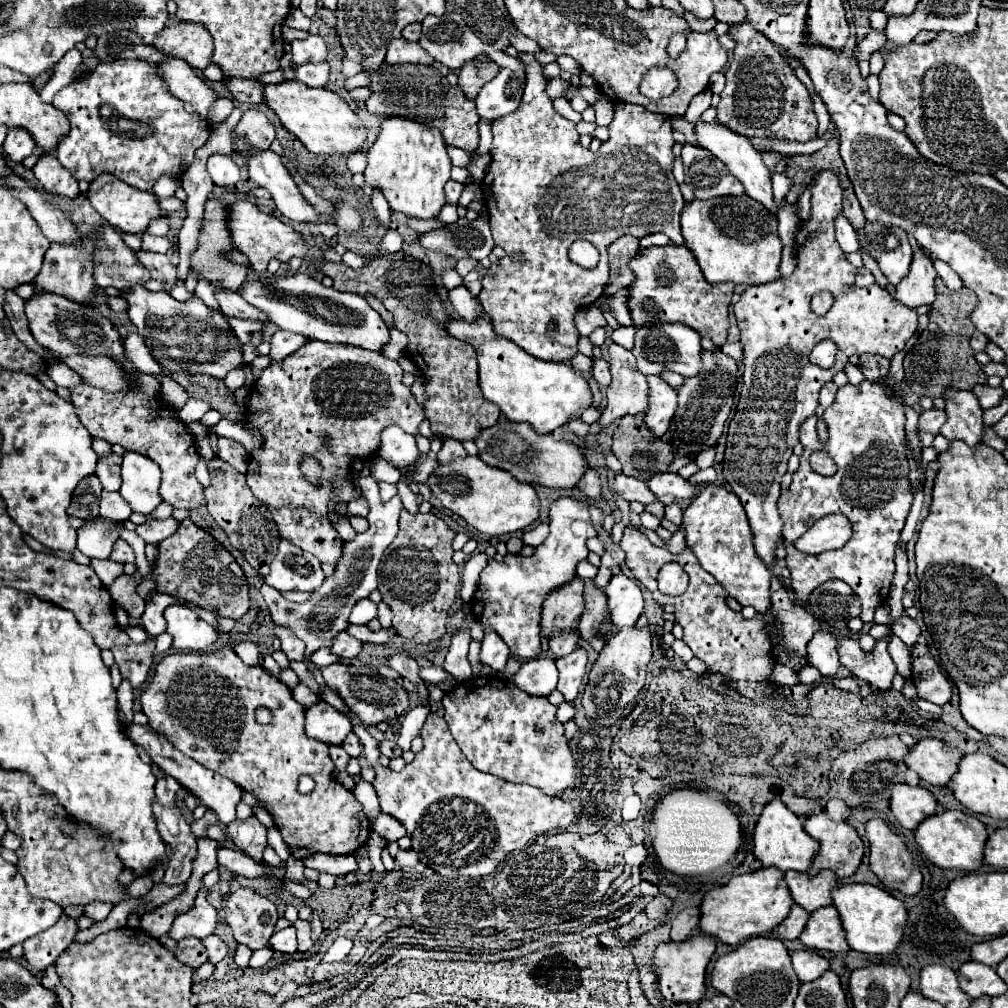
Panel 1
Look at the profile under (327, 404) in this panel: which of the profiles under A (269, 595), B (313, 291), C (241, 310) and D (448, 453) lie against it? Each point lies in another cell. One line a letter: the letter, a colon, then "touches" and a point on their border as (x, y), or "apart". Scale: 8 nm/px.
A: touches (342, 554)
B: touches (344, 344)
C: apart
D: apart

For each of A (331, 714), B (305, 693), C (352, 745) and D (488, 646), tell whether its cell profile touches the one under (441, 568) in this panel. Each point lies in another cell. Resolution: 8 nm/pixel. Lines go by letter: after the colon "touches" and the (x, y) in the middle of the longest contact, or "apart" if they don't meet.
A: apart
B: apart
C: apart
D: apart

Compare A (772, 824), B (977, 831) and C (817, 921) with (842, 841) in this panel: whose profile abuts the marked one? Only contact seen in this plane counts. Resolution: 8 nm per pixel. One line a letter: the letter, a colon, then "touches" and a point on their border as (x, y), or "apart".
A: touches (813, 839)
B: apart
C: apart

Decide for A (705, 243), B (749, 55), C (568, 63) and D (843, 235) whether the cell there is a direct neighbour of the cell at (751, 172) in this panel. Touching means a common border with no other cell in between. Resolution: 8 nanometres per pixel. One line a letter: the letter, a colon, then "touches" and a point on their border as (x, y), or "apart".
A: touches (760, 203)
B: touches (732, 129)
C: apart
D: apart

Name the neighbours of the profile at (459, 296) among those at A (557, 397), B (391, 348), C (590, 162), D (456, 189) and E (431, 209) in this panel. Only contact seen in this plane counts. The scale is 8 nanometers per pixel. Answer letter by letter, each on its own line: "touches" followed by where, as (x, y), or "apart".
A: touches (471, 321)
B: apart
C: touches (480, 303)
D: apart
E: apart

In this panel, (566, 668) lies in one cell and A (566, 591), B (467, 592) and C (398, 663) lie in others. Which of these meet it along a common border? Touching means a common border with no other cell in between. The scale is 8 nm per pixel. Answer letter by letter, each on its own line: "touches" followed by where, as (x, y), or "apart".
A: apart
B: apart
C: apart

